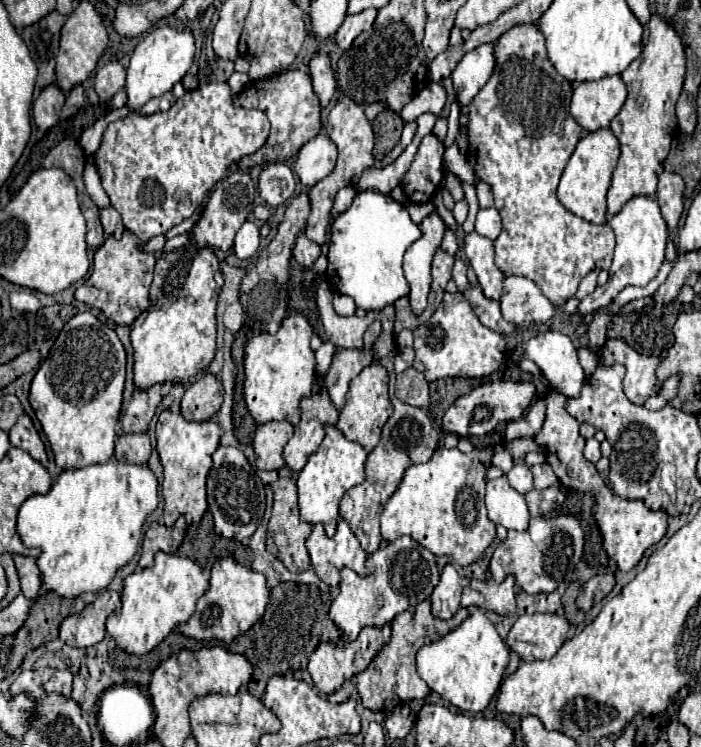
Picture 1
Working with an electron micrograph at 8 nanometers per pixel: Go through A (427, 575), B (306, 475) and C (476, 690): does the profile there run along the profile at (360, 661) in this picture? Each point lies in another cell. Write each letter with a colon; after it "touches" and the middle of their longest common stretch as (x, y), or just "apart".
A: touches (366, 626)
B: apart
C: apart

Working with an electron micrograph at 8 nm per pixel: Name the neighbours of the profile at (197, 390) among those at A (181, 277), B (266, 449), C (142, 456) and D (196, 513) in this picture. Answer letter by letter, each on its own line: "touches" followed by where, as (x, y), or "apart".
A: touches (197, 377)
B: apart
C: apart
D: touches (194, 420)

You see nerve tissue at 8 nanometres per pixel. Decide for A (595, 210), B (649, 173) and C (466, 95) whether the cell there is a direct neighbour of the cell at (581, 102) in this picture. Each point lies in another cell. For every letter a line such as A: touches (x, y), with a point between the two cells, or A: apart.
A: touches (597, 129)
B: touches (625, 99)
C: apart

